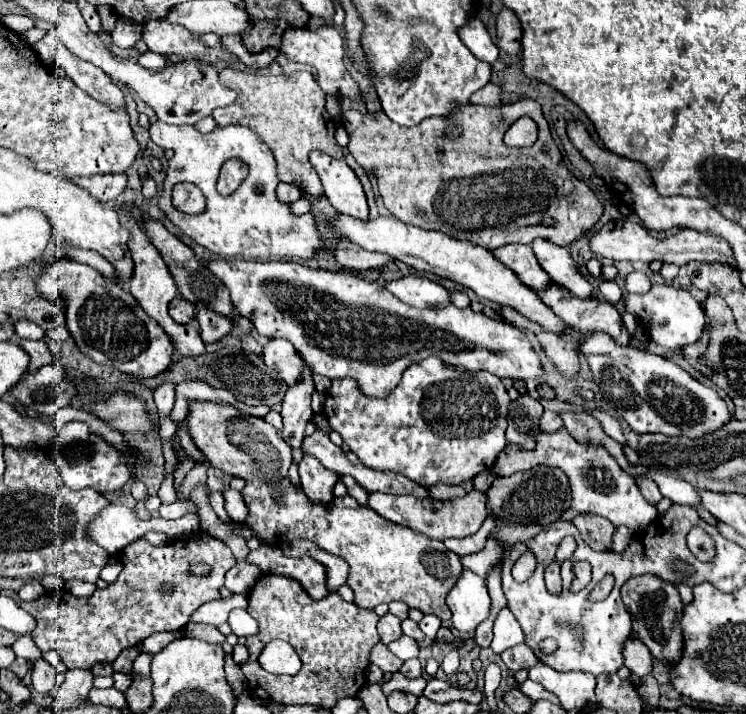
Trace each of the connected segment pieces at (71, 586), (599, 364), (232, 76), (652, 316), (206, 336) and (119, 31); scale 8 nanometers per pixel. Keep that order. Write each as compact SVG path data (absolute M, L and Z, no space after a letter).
M68 580L64 584L64 588L68 592L72 592L74 596L91 596L96 590L96 584L90 582L82 582L82 580Z
M608 334L588 336L580 352L588 358L594 382L612 414L626 420L638 434L662 432L666 436L682 434L698 438L720 428L730 418L726 402L712 388L700 384L686 370L662 356L634 346L618 346Z
M224 68L220 72L220 82L238 92L238 100L228 108L218 108L212 112L218 126L238 124L254 130L274 152L280 180L296 184L308 196L320 196L322 184L308 160L308 152L318 148L332 158L342 158L342 148L334 138L334 124L332 134L328 132L328 114L324 108L324 92L316 84L310 72L296 72L292 76L274 76L274 74L256 74L256 72L242 72L236 68Z
M658 284L652 286L648 294L628 294L624 302L626 302L626 310L638 318L640 328L650 336L650 340L654 340L656 344L660 344L670 352L696 342L704 332L706 320L704 320L702 304L688 290Z
M200 308L198 310L198 322L200 322L200 336L202 336L204 344L218 342L226 334L230 334L230 330L234 328L234 320L232 318L222 316L218 312L212 312L208 308Z
M118 16L116 26L114 26L114 30L110 32L110 36L112 36L112 42L114 42L118 48L132 48L132 46L142 38L142 26L136 24L134 20L130 22L128 18Z

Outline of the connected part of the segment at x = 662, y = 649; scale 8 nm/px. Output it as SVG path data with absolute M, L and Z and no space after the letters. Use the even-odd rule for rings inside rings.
M642 574L632 576L622 586L622 600L624 606L628 606L632 614L632 636L642 640L652 656L656 656L662 662L676 662L682 652L682 636L680 636L680 612L682 612L682 600L674 584L664 582L662 578L654 574Z

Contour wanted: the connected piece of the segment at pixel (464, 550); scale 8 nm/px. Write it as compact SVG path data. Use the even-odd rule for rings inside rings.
M488 516L488 518L484 520L482 528L480 528L478 532L474 532L472 536L466 536L466 538L450 538L450 540L446 540L444 544L446 544L448 550L456 552L458 556L474 554L474 552L478 552L478 550L484 548L486 538L488 538L488 532L490 532L490 528L494 528L494 524L496 524L496 520L492 520L492 516Z

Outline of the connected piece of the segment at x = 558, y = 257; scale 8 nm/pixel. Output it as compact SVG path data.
M536 238L532 242L534 254L538 258L538 264L550 274L550 278L568 288L576 296L590 296L592 294L592 284L578 272L568 248L556 246L550 240Z

